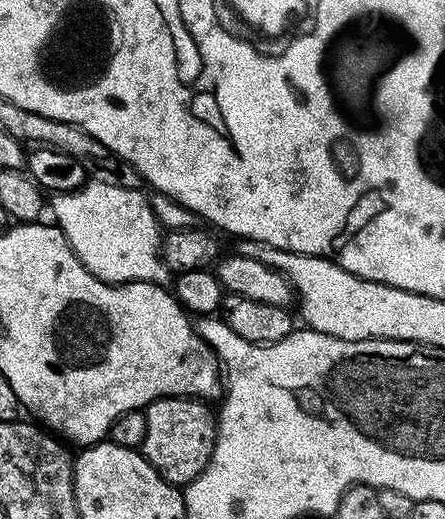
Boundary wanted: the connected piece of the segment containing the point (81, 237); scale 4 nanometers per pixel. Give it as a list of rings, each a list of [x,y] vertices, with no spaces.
[[[88,180],[79,190],[51,195],[50,210],[56,213],[55,225],[60,227],[78,260],[82,260],[95,278],[113,284],[169,281],[168,270],[160,259],[162,229],[156,223],[156,214],[168,230],[195,226],[198,219],[192,211],[165,194],[153,193],[152,206],[142,195],[140,190],[114,188],[114,184],[95,180]]]

